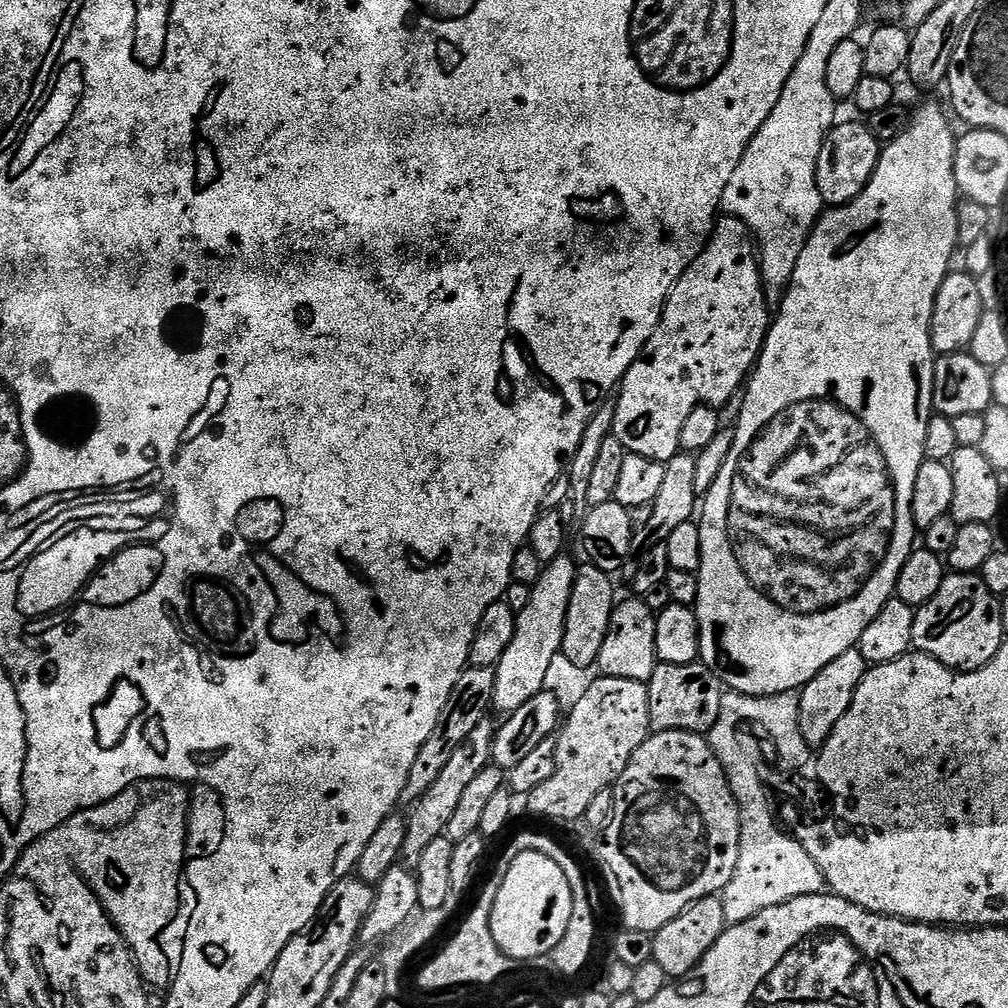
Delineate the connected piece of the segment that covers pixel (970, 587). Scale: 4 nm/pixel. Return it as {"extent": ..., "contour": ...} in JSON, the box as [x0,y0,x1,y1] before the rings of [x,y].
{"extent":[912,572,1006,672],"contour":[[[952,572],[945,575],[938,594],[915,609],[915,614],[912,648],[933,656],[957,672],[973,672],[986,666],[986,662],[990,662],[1006,642],[1000,600],[979,574]]]}

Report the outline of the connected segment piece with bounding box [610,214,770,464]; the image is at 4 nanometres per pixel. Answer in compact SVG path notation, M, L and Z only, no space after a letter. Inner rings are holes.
M727 214L721 215L717 219L716 228L712 231L712 236L708 239L708 244L702 250L700 257L684 271L682 278L672 287L672 293L668 295L668 301L664 304L664 313L654 330L654 334L650 338L650 342L646 342L646 346L644 347L644 351L641 352L640 357L632 363L630 370L624 376L623 380L620 381L618 395L615 397L615 400L617 399L616 413L612 416L611 435L616 436L618 442L622 442L625 450L634 456L650 458L651 460L657 460L658 462L667 464L670 458L681 455L680 439L682 438L682 426L686 423L686 418L690 418L690 413L699 404L707 404L709 406L727 405L728 399L731 396L737 395L745 387L752 369L756 366L756 361L760 359L760 351L764 348L764 340L768 336L770 327L770 312L768 316L768 307L770 307L770 301L764 291L764 280L760 277L758 248L754 243L752 231L738 217Z

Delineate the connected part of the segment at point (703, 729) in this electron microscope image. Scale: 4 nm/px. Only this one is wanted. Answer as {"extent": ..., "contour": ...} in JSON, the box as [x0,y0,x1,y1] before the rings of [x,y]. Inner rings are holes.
{"extent":[646,662,726,733],"contour":[[[703,662],[686,666],[657,663],[654,674],[646,683],[650,698],[650,729],[653,733],[711,733],[714,722],[718,722],[718,710],[722,710],[726,689]]]}

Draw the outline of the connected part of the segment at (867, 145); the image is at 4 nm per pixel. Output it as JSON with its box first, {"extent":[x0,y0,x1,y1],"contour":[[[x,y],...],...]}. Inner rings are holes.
{"extent":[816,123,881,206],"contour":[[[837,123],[824,140],[822,154],[818,154],[816,167],[816,185],[825,205],[843,206],[851,202],[870,182],[880,161],[881,151],[881,141],[876,139],[867,123]]]}

